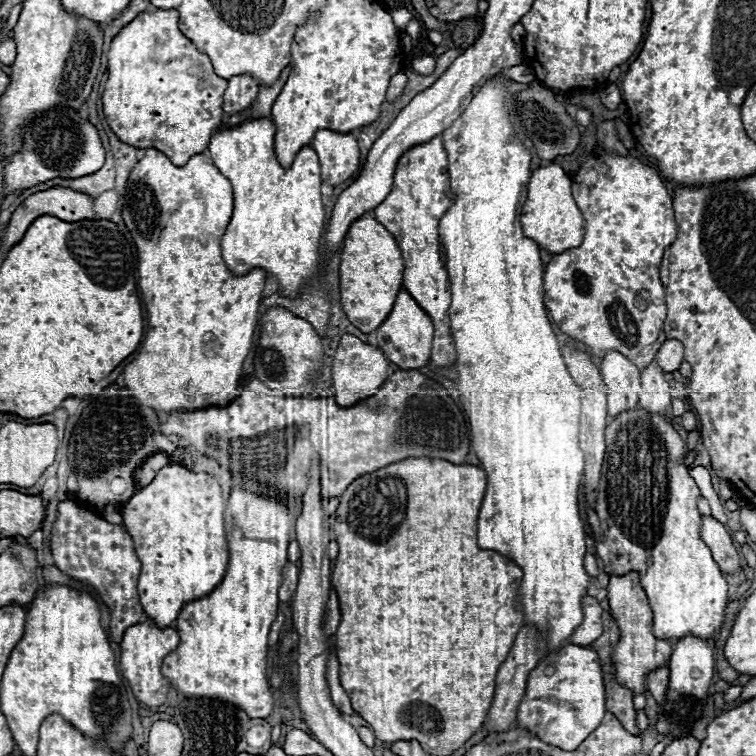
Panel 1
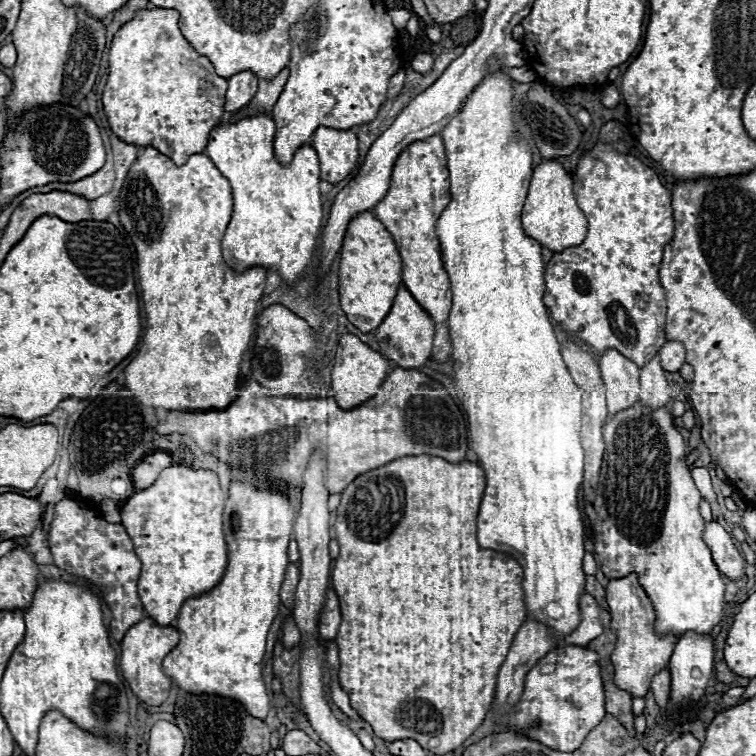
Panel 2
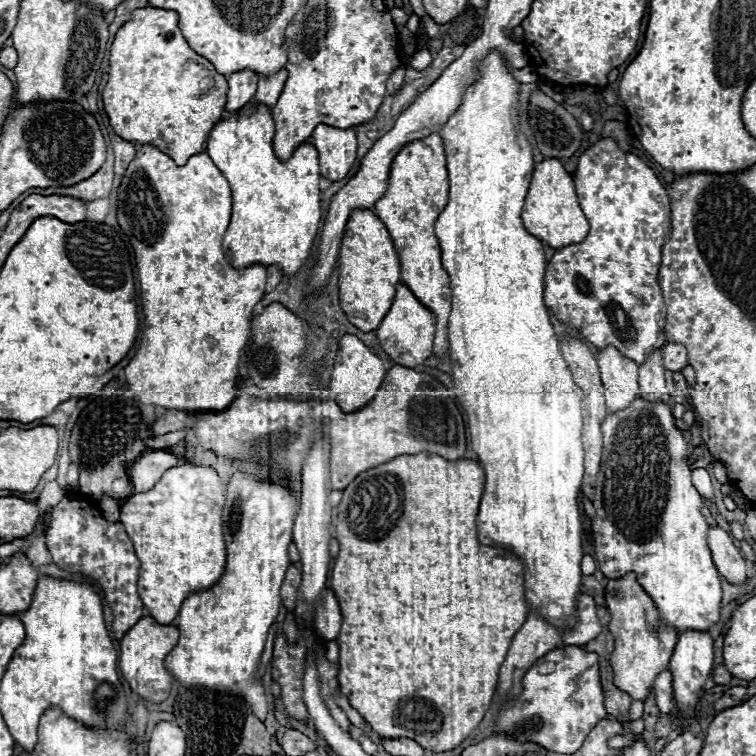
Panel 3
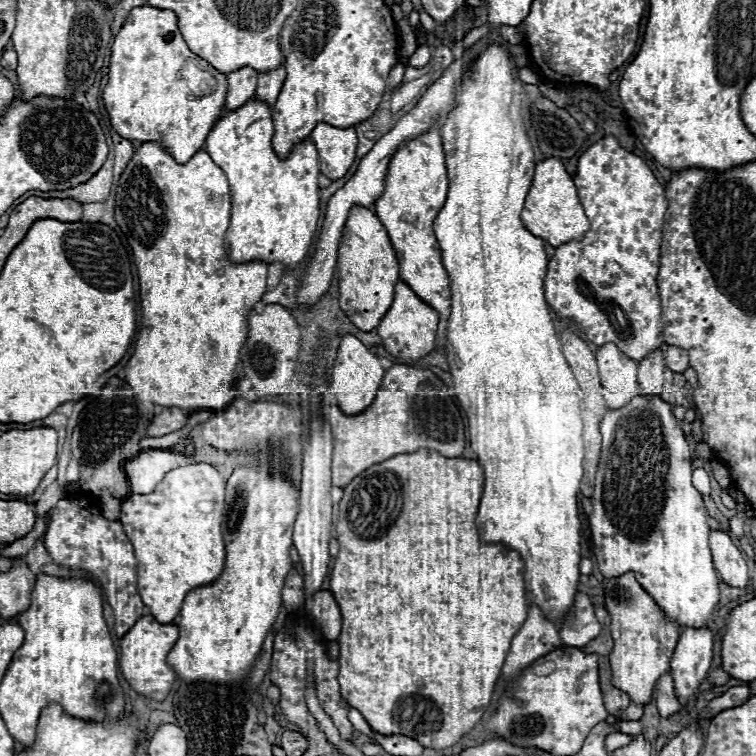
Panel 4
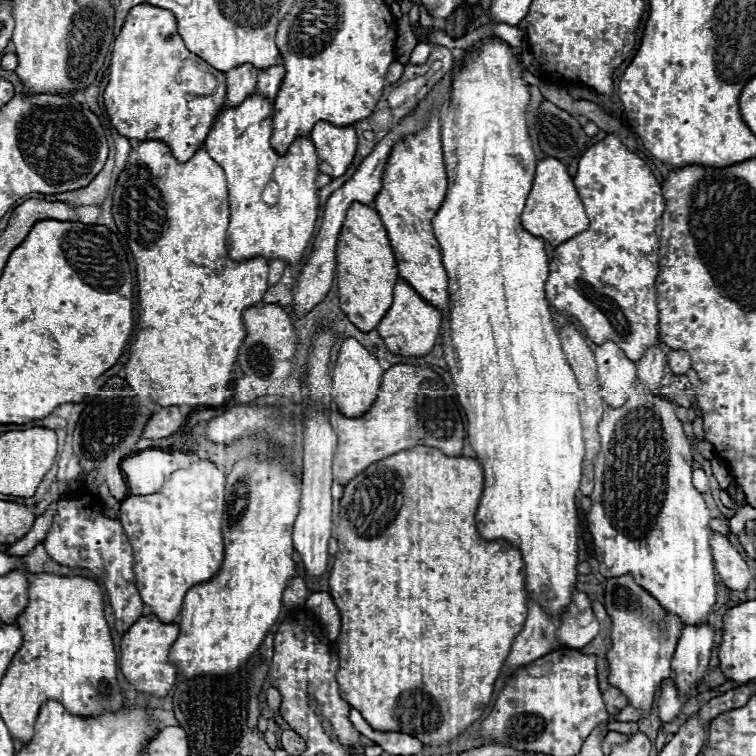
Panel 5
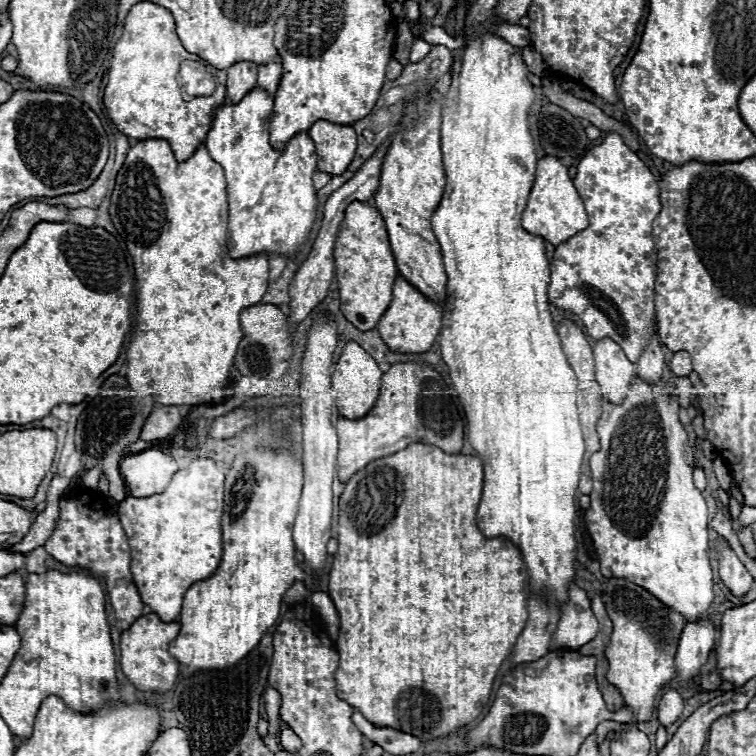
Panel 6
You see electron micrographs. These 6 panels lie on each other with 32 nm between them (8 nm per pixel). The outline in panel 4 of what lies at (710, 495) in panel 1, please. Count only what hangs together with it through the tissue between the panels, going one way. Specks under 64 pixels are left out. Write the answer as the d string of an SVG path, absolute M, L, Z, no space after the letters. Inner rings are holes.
M702 468L694 470L692 482L694 482L694 486L696 486L698 492L702 492L702 494L708 494L710 492L710 478L708 478L708 474Z

